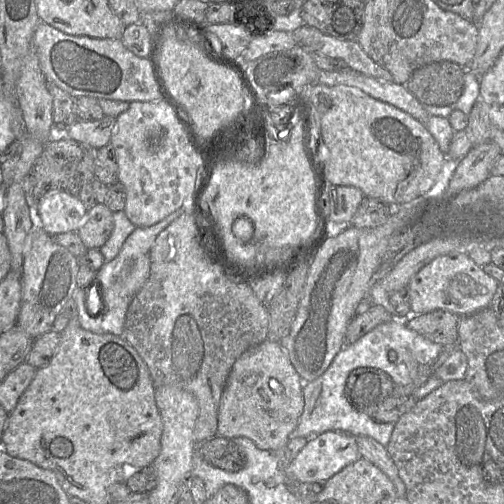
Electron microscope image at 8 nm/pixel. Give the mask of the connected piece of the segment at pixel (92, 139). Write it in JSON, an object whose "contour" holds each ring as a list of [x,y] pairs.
{"contour":[[[104,116],[97,121],[77,121],[68,129],[68,138],[84,147],[102,148],[111,142],[117,118]]]}

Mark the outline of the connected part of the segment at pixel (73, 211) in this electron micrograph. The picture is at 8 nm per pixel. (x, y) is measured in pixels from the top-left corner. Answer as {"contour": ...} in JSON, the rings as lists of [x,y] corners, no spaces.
{"contour":[[[66,191],[47,193],[38,202],[42,229],[50,236],[77,232],[86,218],[88,209],[78,197]]]}

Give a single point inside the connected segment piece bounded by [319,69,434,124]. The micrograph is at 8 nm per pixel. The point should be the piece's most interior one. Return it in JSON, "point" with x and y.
{"point":[397,95]}

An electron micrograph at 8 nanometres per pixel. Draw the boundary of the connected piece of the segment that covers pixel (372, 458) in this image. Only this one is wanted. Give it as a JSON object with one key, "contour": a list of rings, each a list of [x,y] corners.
{"contour":[[[355,436],[362,458],[379,468],[393,483],[398,498],[405,498],[406,487],[386,447],[369,436]]]}

